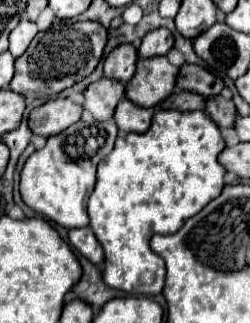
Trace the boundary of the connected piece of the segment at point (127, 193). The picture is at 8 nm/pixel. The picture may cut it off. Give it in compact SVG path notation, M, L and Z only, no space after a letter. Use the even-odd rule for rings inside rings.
M156 111L152 125L146 133L120 133L114 151L100 161L98 181L88 199L90 227L96 239L104 247L104 281L126 293L134 295L158 295L164 289L166 265L150 249L150 237L154 233L176 233L192 215L200 213L212 199L216 199L224 187L226 169L218 163L218 155L224 149L224 137L216 123L208 119L204 111ZM142 271L152 271L156 281L152 285L142 285Z

